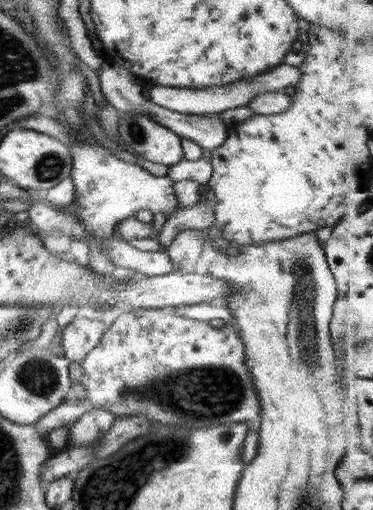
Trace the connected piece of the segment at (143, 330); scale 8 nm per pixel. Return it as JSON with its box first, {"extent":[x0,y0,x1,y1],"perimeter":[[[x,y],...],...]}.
{"extent":[36,308,261,433],"perimeter":[[[174,308],[123,311],[103,334],[99,344],[87,353],[80,367],[86,397],[63,400],[43,415],[36,424],[42,433],[73,424],[85,411],[97,408],[107,409],[115,415],[145,415],[151,419],[153,429],[165,424],[187,429],[233,423],[256,424],[261,416],[259,396],[253,378],[247,372],[245,350],[237,330],[229,324],[215,328],[205,322],[181,318],[175,314]]]}

